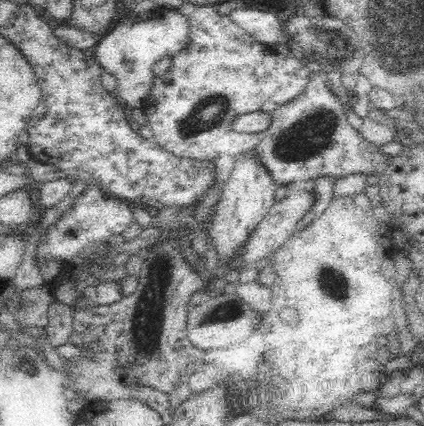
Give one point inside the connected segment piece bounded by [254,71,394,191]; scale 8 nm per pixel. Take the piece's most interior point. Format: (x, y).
(310, 137)

